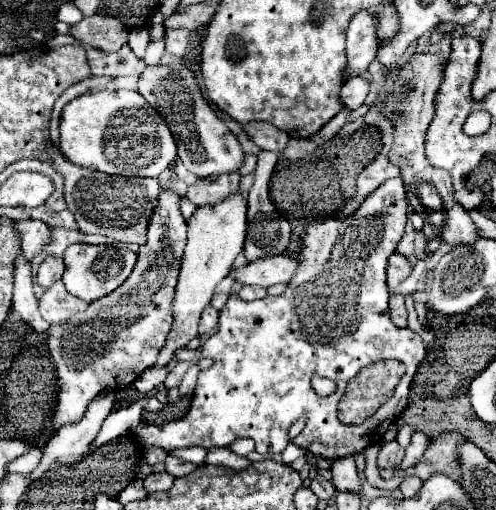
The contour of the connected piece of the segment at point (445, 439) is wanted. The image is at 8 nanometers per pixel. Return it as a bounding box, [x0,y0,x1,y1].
[396,431,468,481]

